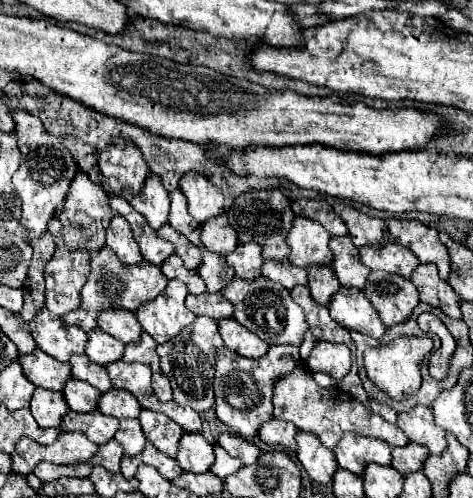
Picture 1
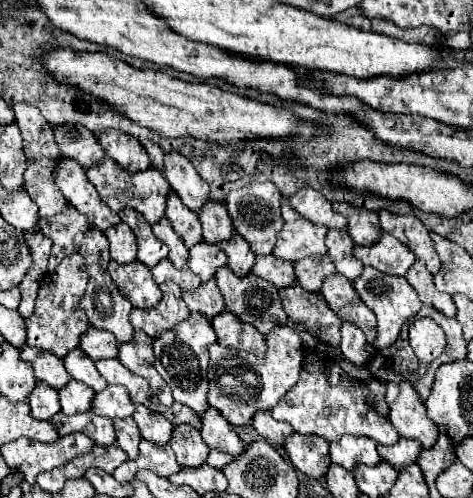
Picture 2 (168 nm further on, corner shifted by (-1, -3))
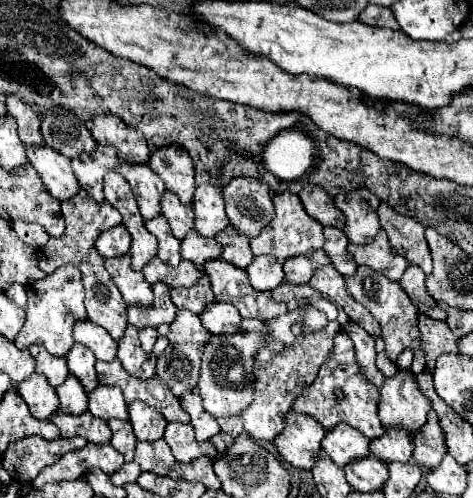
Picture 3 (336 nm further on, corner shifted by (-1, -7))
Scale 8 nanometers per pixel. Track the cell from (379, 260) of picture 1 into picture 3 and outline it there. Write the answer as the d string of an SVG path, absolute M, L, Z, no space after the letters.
M383 229L377 233L373 243L369 243L369 245L349 245L349 251L353 253L353 259L355 259L357 265L367 265L373 271L383 273L391 281L399 281L403 271L407 269L407 259L403 259L403 255L399 255L391 247L387 233Z

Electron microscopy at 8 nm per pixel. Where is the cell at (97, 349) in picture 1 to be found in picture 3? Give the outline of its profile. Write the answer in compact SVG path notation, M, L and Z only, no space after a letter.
M89 321L75 323L73 337L77 343L89 347L101 361L111 361L117 357L117 341L99 325L93 325Z

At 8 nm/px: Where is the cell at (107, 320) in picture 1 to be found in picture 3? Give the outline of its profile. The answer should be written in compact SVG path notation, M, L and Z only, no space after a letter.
M79 191L73 199L61 203L61 211L65 217L65 235L61 235L59 239L51 237L45 245L45 249L39 251L39 269L43 269L45 273L53 273L57 269L57 265L63 265L63 261L71 261L75 263L81 273L83 273L83 285L85 285L85 307L89 313L89 321L95 325L101 325L103 329L107 329L107 333L119 341L123 339L123 331L127 327L127 303L121 297L119 289L115 287L111 275L107 273L107 269L103 267L103 257L95 251L95 239L99 237L99 233L103 229L115 227L121 223L121 215L117 209L113 209L107 201L105 203L95 203L87 191Z

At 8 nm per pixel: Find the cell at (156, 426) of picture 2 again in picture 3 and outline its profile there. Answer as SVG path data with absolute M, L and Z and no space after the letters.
M141 401L129 403L129 419L133 425L135 437L139 441L153 443L163 437L167 421L163 419L163 415L159 415L155 409L147 407L145 403L141 403Z

